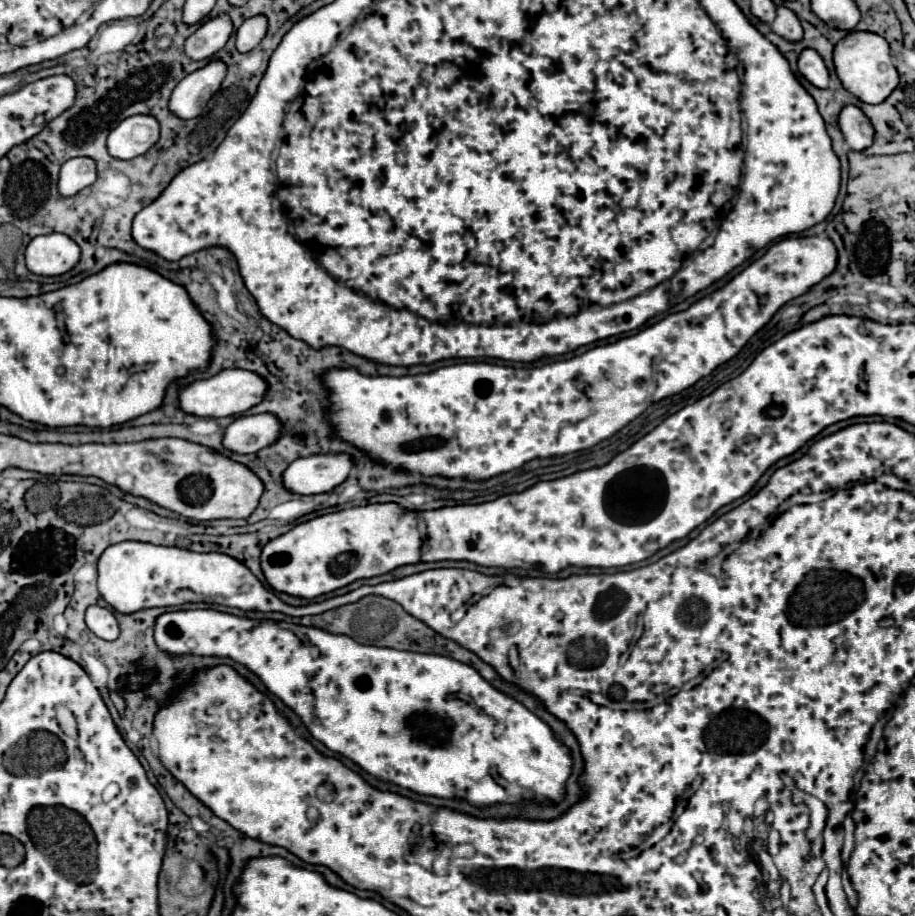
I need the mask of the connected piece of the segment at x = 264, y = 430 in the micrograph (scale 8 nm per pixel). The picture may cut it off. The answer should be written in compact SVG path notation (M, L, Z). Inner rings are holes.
M271 413L243 415L223 431L223 447L233 453L257 453L279 439L279 419Z

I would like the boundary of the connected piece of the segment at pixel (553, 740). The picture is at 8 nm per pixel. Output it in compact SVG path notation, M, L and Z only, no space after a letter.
M195 609L195 611L173 611L173 613L163 613L157 619L155 625L155 639L159 651L165 651L169 655L199 655L199 657L231 657L233 661L245 665L249 671L253 671L263 685L277 695L287 707L291 707L307 727L307 731L321 741L327 749L333 753L339 753L353 763L357 763L363 771L369 775L377 777L379 781L395 783L399 787L407 787L419 795L429 795L429 797L443 797L443 799L465 799L467 803L475 807L491 807L497 803L519 803L521 799L525 801L535 801L539 805L549 805L549 803L559 803L565 797L565 785L573 769L573 757L571 749L563 745L553 729L539 719L535 713L531 713L523 703L515 701L513 697L497 691L491 683L487 683L471 665L459 663L451 657L443 655L425 655L425 653L411 653L411 651L397 651L389 647L373 647L373 645L361 645L353 641L351 637L343 635L333 635L317 627L303 627L303 625L277 625L277 621L251 621L251 619L241 619L229 613L213 611L213 609Z

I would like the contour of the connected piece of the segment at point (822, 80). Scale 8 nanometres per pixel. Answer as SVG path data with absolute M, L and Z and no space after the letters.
M805 49L801 55L799 55L799 61L797 61L797 69L799 73L815 87L819 89L827 89L829 85L829 73L827 73L827 67L821 59L821 55L815 51L815 49Z

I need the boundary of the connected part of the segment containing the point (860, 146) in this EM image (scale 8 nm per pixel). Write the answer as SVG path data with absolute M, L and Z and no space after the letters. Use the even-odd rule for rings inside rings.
M855 105L843 107L839 115L839 127L841 127L841 133L845 135L847 145L853 151L865 151L867 147L871 147L875 131L859 107Z

